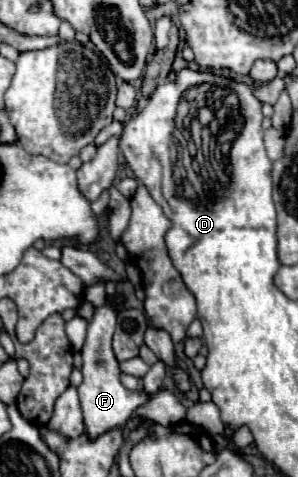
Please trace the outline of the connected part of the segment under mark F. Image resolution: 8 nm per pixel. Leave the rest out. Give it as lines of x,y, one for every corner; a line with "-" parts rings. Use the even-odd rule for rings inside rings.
116,292
114,296
106,298
104,306
96,308
94,318
88,324
86,340
84,340
84,346
82,346
84,382
78,386
78,396
80,396
80,404
82,404
82,412
84,412
84,434
90,440
100,438
102,434
106,434
114,428
126,426
132,412
138,406
142,406
144,402
148,402
146,392
132,392
132,390
122,386
118,360
112,352
112,334
114,334
114,326
116,326
116,314
118,314
118,308
122,304
124,304
124,296

